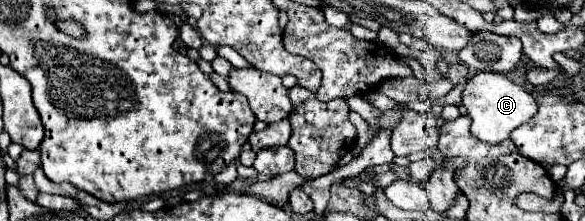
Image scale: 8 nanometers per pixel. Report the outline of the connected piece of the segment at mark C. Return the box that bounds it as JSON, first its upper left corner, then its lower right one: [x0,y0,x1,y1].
[462,72,538,144]

